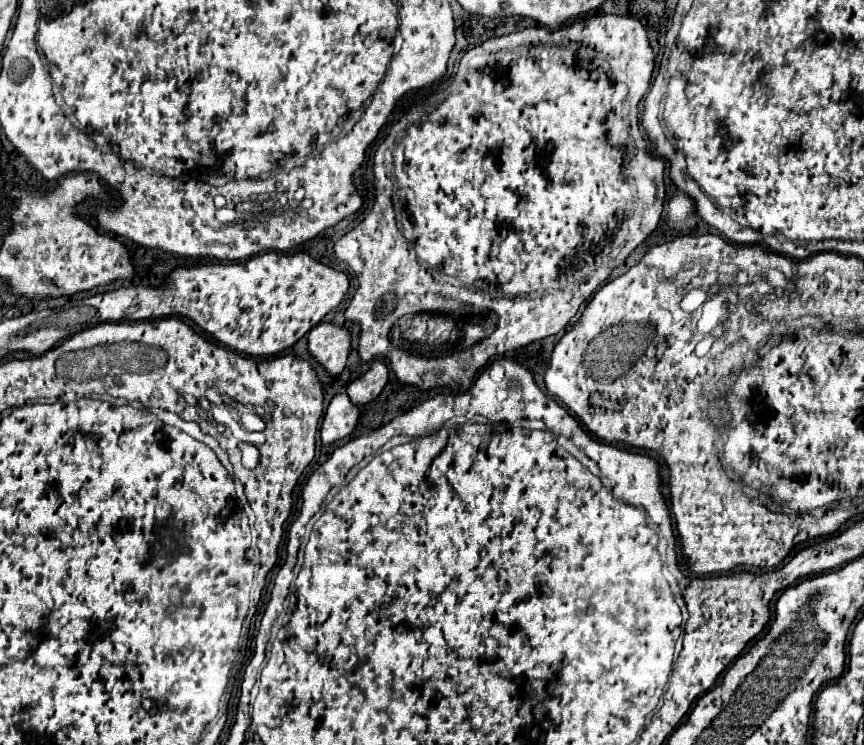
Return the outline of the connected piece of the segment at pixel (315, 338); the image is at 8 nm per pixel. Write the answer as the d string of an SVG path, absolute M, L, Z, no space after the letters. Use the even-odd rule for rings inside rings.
M322 322L308 334L308 352L330 376L338 376L350 352L350 332L336 324Z

